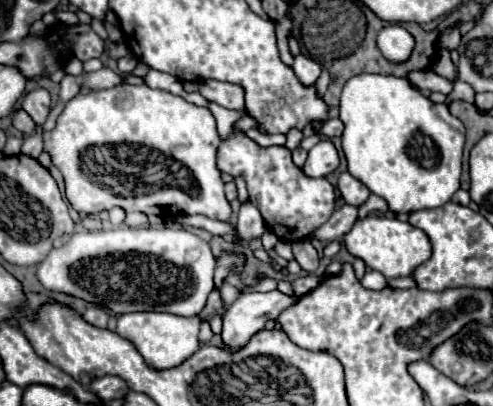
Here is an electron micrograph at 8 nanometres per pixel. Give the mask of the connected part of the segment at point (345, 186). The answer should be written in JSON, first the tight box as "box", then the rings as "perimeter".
{"box":[338,173,370,207],"perimeter":[[[350,173],[340,175],[338,189],[340,189],[344,201],[354,207],[360,207],[370,197],[370,189],[366,185],[362,185],[358,179],[354,179]]]}

